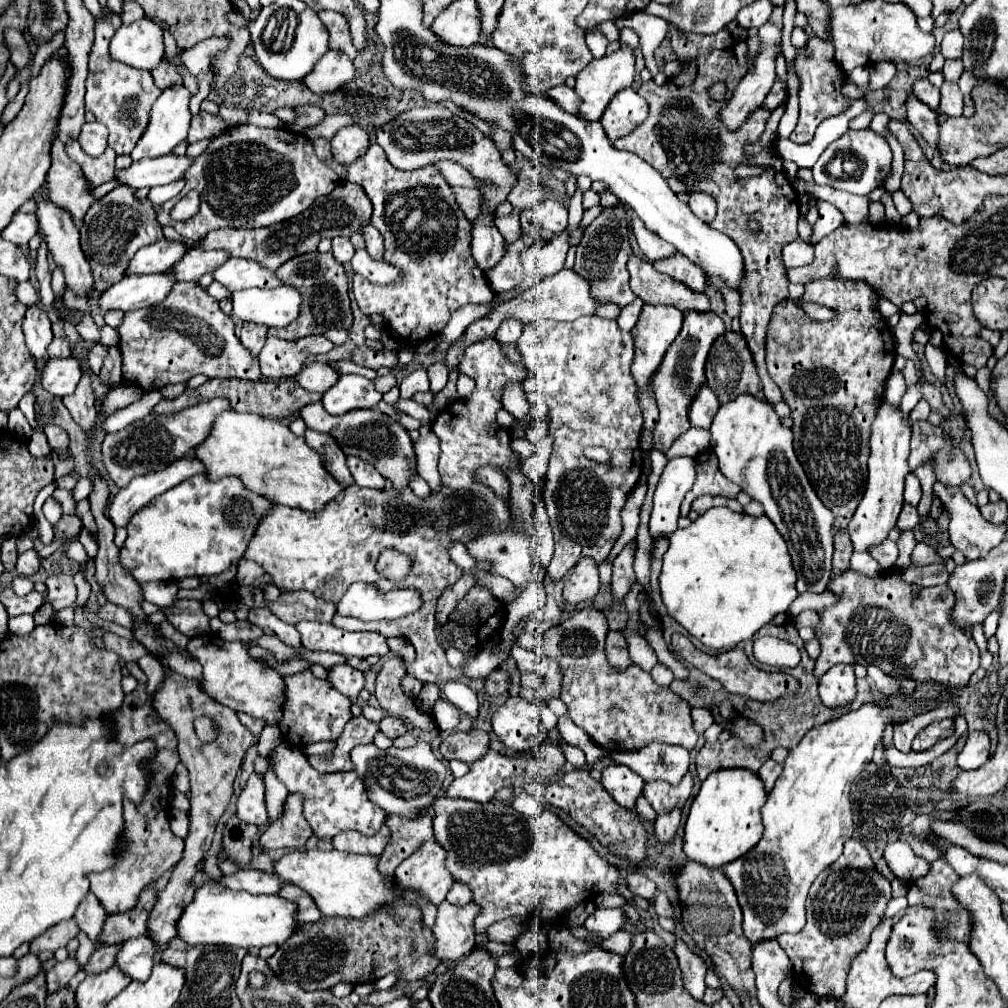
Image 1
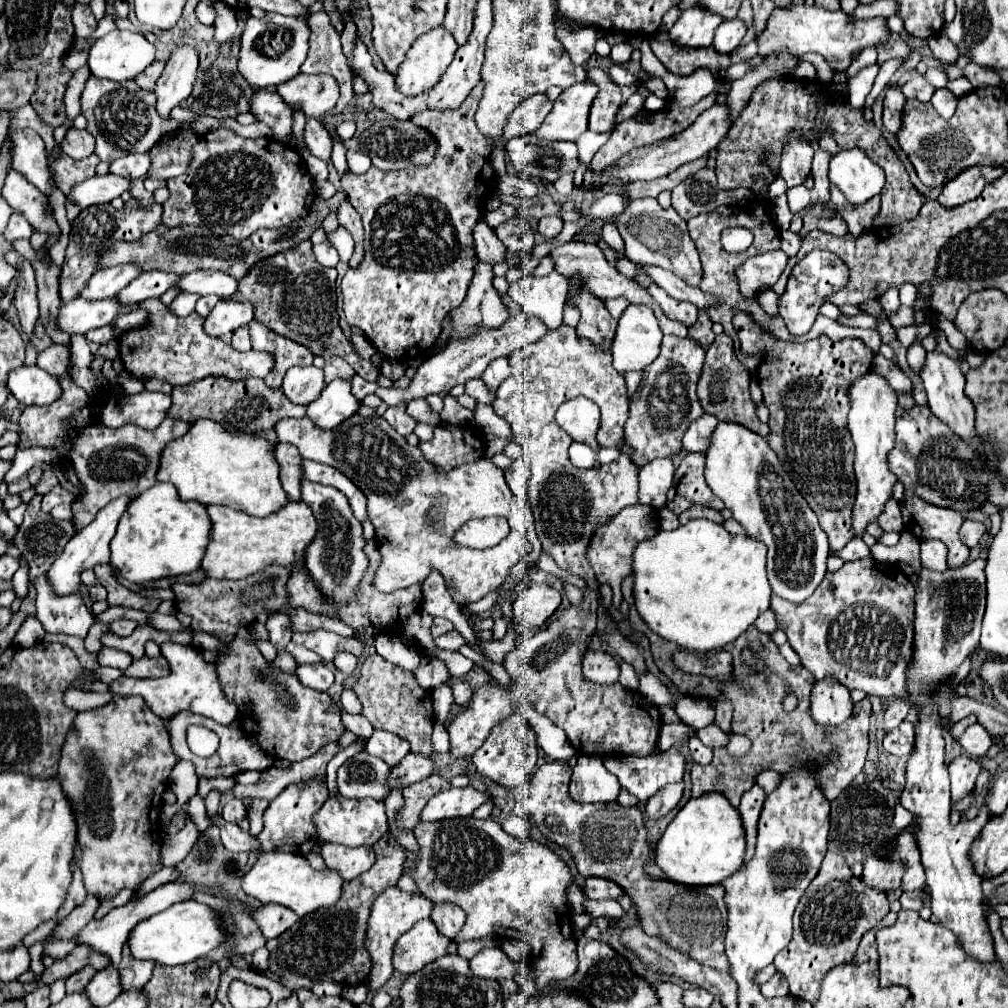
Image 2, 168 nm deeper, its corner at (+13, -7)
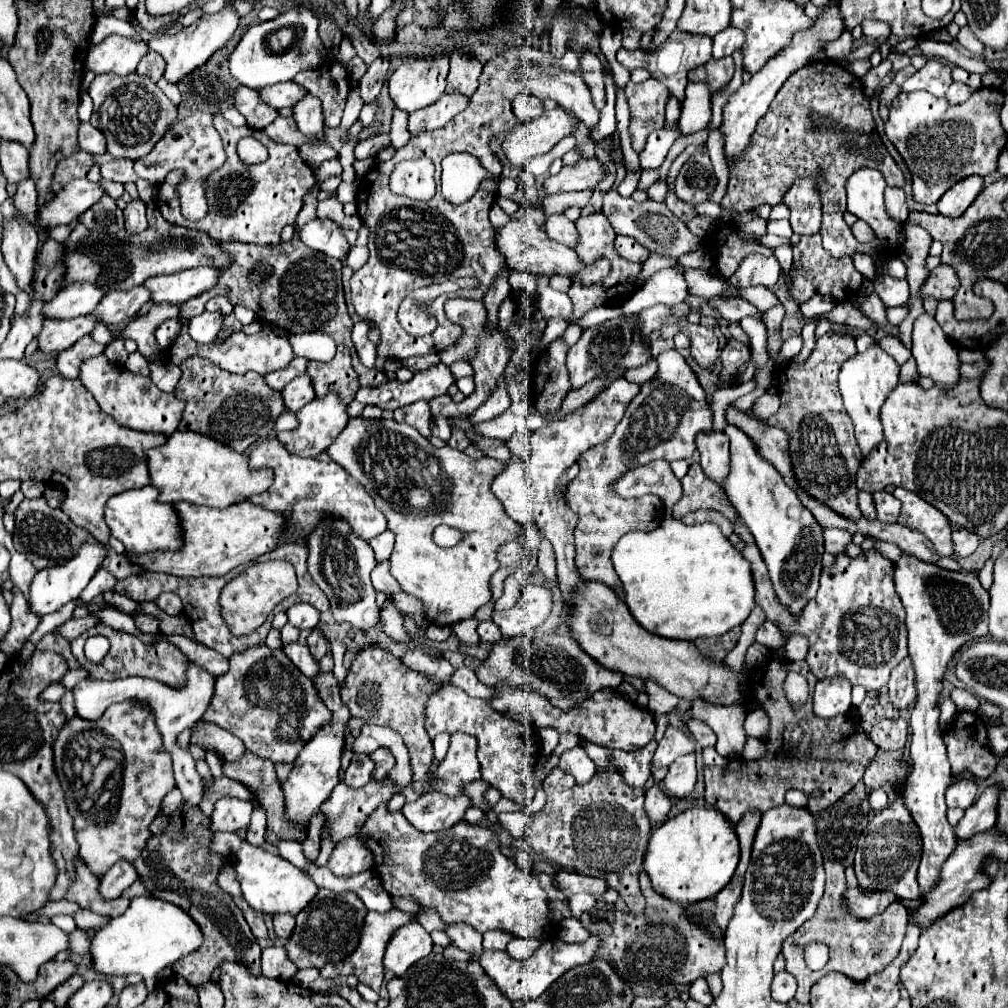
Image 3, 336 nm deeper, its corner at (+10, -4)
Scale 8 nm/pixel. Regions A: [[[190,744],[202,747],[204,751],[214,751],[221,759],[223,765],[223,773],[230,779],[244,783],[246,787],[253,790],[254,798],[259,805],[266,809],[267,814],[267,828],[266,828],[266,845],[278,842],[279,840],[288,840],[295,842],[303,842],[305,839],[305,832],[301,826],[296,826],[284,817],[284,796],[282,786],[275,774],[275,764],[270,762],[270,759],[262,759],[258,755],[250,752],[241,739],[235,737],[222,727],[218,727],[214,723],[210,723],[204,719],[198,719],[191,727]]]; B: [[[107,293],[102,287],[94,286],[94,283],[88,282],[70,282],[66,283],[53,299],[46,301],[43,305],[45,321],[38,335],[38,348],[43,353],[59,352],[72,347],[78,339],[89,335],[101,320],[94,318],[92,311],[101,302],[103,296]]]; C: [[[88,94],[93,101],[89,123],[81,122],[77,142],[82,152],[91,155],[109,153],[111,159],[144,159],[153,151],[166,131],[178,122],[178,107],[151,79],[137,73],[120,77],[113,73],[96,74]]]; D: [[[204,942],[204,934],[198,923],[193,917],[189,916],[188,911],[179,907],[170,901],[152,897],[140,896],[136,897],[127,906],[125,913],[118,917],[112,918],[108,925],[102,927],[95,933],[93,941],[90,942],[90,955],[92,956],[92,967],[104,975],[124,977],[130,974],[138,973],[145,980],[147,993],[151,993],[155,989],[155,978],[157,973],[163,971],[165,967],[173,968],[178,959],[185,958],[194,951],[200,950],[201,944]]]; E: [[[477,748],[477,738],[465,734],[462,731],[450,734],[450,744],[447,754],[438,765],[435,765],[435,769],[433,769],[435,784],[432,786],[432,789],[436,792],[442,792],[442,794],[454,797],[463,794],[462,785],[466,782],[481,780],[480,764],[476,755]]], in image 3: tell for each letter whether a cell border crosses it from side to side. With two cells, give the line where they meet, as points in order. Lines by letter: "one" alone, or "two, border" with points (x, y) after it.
A: two, border (247, 749), (237, 760), (222, 762)
B: two, border (91, 314), (80, 314), (72, 318), (46, 318)
C: two, border (88, 123), (104, 136), (106, 151)
D: one
E: one

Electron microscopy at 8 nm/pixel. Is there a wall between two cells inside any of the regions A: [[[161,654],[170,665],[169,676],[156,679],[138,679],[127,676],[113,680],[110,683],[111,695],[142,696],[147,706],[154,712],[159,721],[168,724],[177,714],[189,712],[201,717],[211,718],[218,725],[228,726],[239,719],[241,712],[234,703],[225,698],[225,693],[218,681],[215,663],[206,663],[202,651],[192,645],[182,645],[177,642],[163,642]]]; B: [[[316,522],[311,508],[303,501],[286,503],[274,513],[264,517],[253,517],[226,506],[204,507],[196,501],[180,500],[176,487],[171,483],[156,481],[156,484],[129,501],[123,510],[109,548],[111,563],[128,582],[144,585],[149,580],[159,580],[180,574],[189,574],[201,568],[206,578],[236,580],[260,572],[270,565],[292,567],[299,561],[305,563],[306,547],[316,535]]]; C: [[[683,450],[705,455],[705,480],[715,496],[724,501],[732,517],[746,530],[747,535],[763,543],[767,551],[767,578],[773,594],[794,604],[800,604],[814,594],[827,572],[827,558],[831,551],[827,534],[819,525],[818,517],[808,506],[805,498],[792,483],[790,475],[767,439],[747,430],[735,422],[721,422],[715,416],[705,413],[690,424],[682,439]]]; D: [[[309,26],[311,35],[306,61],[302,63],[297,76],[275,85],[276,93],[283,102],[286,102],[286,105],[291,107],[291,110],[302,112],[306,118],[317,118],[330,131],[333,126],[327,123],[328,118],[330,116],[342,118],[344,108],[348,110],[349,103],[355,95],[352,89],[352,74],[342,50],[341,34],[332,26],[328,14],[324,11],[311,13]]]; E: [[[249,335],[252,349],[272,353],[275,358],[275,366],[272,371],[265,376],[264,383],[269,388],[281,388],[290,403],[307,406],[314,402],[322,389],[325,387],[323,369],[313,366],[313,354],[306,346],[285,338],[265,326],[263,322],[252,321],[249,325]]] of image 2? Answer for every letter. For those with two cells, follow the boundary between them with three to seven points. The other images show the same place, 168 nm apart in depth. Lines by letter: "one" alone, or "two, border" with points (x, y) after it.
A: one
B: two, border (206, 507), (205, 512), (210, 526), (207, 534), (208, 540), (201, 558), (201, 567)
C: two, border (719, 421), (711, 433), (710, 445), (706, 454)
D: two, border (300, 73), (326, 74), (337, 85), (338, 97), (334, 105), (322, 116), (326, 122)
E: two, border (312, 366), (290, 367), (282, 378), (281, 387)

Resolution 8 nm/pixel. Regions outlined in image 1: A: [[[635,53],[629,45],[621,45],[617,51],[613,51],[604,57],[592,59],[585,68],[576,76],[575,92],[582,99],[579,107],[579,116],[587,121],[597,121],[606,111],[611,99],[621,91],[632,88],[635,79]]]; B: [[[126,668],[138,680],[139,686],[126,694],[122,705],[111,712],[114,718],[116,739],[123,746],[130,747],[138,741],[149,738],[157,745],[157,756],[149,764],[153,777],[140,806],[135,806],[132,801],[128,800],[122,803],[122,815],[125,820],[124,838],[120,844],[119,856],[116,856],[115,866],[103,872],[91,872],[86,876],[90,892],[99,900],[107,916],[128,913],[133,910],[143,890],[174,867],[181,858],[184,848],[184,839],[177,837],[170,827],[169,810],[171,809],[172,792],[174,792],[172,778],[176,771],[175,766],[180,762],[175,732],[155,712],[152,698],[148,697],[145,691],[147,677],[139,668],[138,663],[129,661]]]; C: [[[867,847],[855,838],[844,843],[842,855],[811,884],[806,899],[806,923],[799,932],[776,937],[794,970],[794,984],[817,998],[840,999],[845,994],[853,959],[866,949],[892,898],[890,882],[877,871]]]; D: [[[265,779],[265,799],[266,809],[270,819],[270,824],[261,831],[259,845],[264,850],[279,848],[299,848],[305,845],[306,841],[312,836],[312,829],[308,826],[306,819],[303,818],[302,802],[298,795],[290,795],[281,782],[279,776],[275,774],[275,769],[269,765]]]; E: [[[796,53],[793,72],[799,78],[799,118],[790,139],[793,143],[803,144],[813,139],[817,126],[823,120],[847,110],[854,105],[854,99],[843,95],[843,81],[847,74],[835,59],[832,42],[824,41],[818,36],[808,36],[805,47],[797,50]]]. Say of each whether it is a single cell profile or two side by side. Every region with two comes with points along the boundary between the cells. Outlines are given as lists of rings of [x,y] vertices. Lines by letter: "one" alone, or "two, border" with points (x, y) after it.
A: one
B: one
C: one
D: two, border (289, 795), (286, 797), (280, 817), (270, 822)
E: one

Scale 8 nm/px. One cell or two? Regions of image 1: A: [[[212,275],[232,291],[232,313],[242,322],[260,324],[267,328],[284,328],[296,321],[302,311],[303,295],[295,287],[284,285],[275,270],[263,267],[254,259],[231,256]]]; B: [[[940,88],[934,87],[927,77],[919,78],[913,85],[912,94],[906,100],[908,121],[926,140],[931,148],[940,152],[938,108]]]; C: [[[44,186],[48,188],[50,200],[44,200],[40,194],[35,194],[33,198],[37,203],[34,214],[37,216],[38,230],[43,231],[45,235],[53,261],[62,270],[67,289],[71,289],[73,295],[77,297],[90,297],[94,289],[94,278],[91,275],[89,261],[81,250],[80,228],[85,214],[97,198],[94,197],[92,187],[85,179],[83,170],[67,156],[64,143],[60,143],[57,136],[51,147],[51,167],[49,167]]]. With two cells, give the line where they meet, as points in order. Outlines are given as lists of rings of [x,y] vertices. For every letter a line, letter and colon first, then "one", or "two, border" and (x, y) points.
A: two, border (283, 285), (271, 288), (249, 287), (232, 292)
B: two, border (912, 94), (931, 110), (937, 112)
C: two, border (50, 200), (57, 206), (60, 206), (79, 228)

